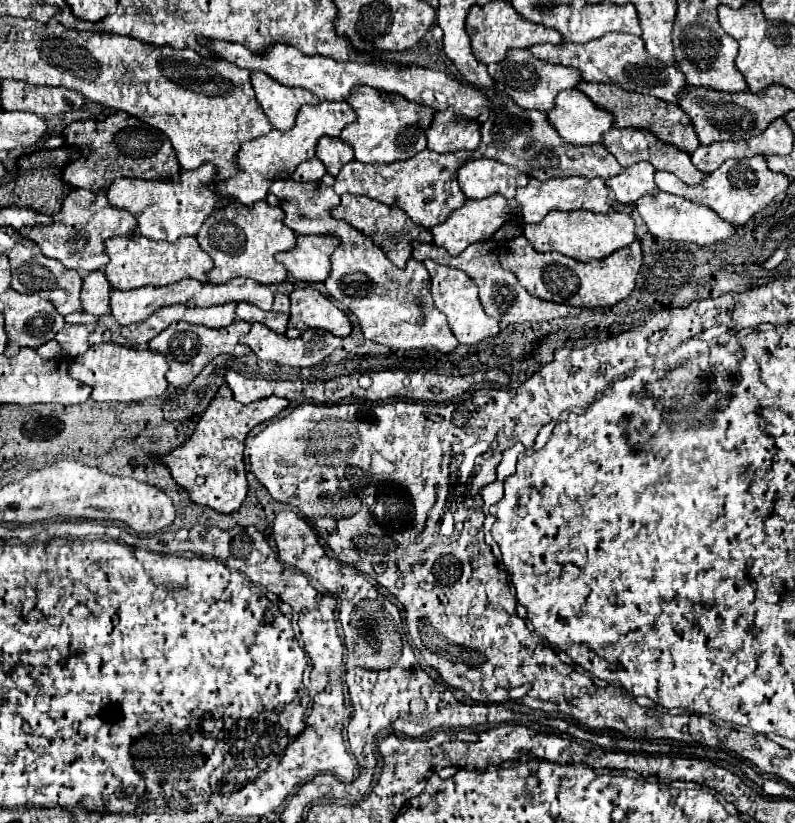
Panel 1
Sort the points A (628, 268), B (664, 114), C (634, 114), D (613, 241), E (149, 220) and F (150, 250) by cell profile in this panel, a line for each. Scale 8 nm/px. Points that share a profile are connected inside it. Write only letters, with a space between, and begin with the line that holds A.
A
B C
D
E
F

